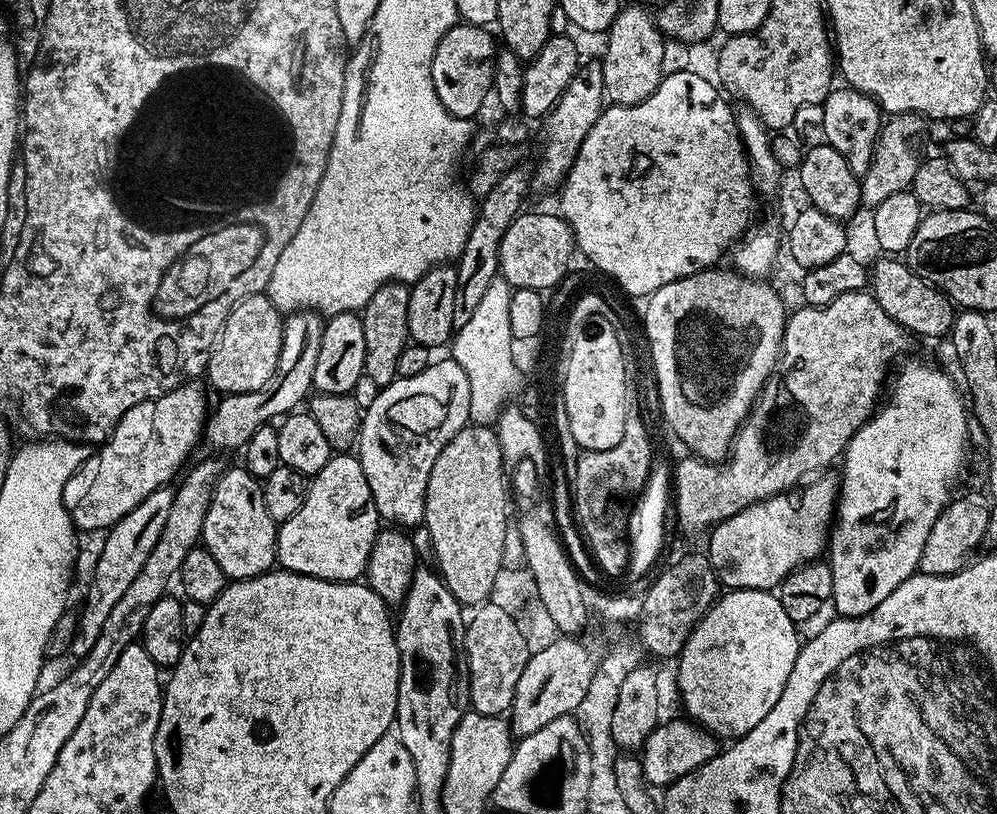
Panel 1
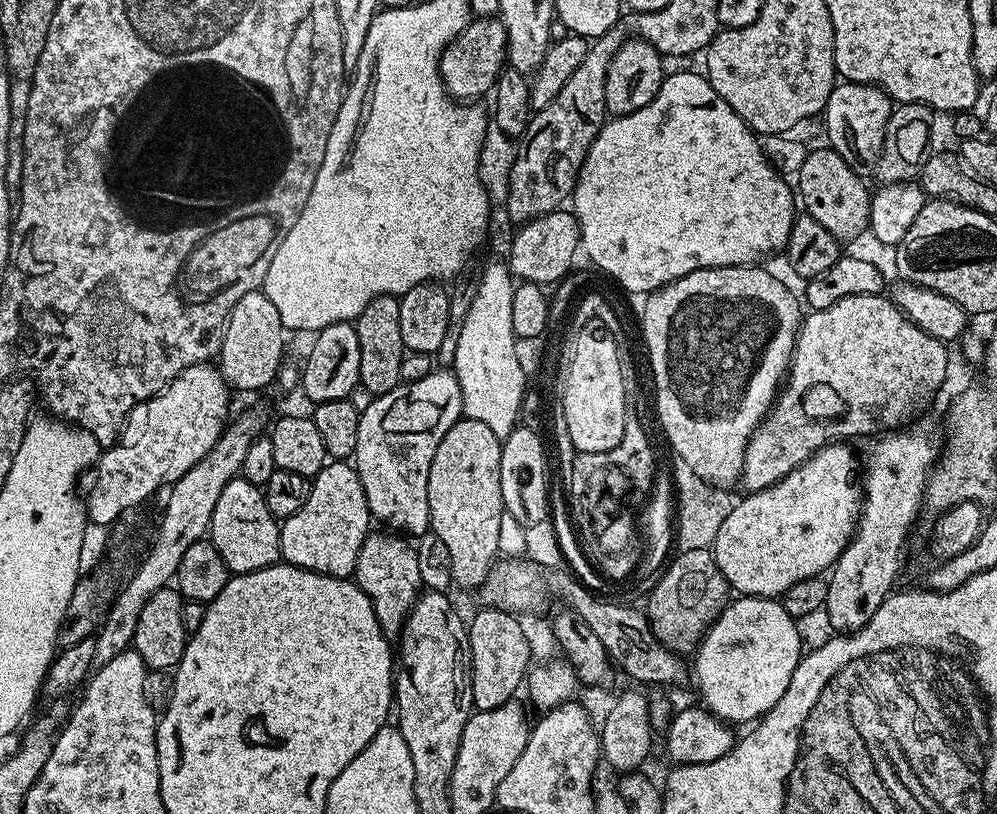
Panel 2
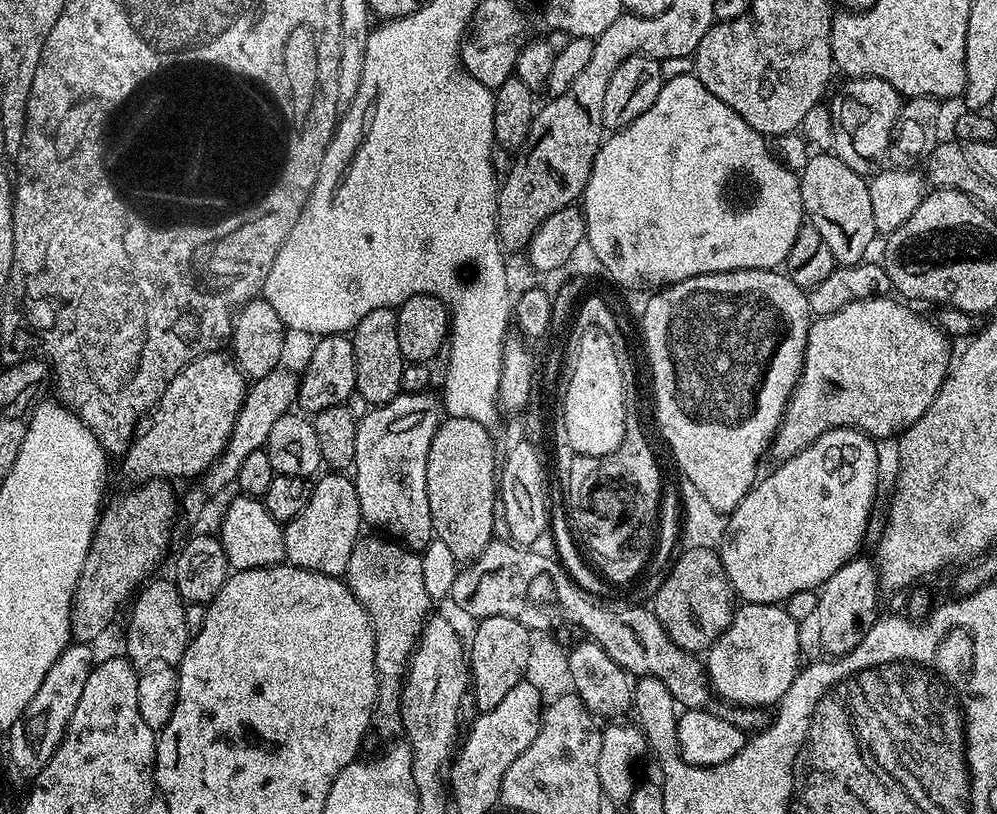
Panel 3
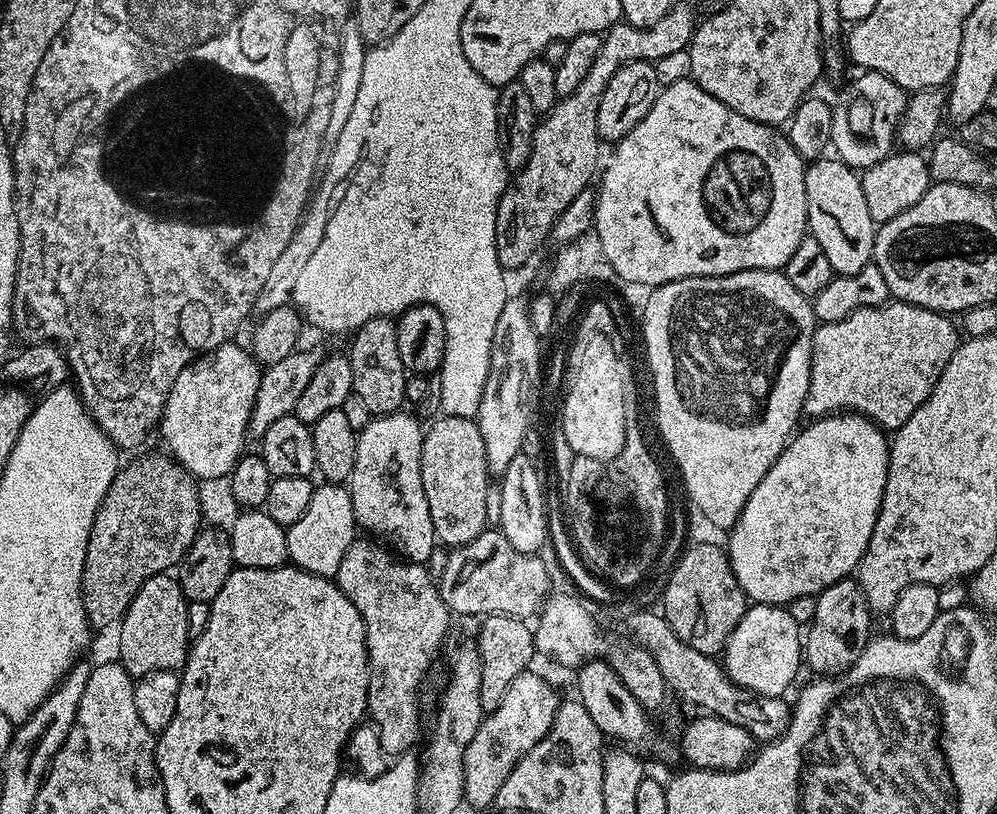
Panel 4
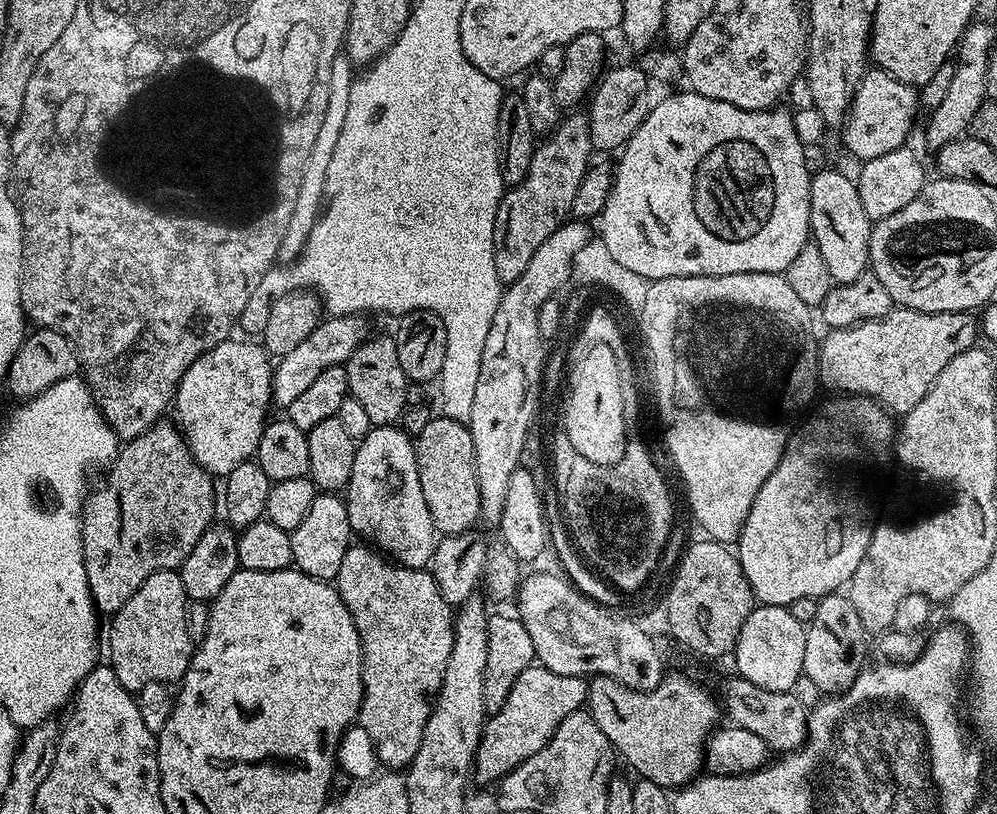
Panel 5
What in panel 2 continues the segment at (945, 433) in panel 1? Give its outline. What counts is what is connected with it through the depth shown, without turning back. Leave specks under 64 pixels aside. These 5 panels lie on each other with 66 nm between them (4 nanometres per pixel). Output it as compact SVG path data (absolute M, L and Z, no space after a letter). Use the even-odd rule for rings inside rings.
M919 420L876 438L881 440L873 439L868 457L863 457L863 503L856 531L827 577L828 593L823 611L828 612L828 620L837 633L856 632L866 626L885 596L897 587L896 575L904 564L904 547L908 544L912 523L924 504L928 474L942 447L937 421L935 424L932 420Z

